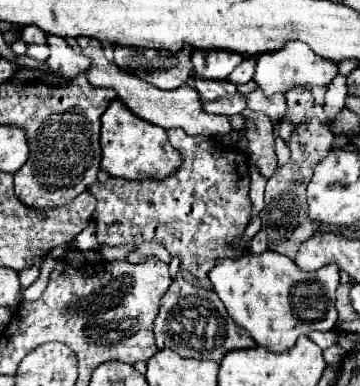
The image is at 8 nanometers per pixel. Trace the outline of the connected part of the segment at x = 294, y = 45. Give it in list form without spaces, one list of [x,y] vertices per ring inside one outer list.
[[[289,41],[283,49],[255,55],[255,75],[253,81],[259,85],[259,89],[271,97],[275,93],[287,93],[293,87],[313,87],[313,85],[329,85],[329,81],[337,75],[337,63],[327,61],[319,55],[315,55],[309,45],[299,41]]]

